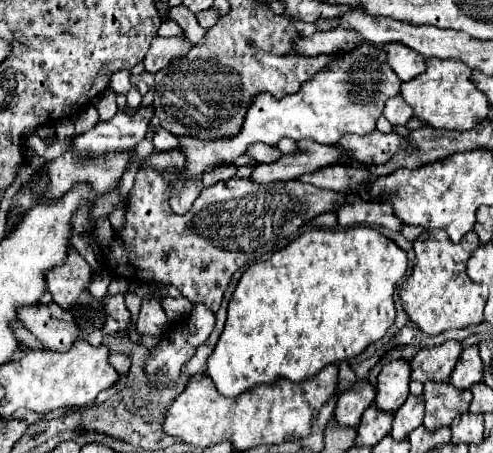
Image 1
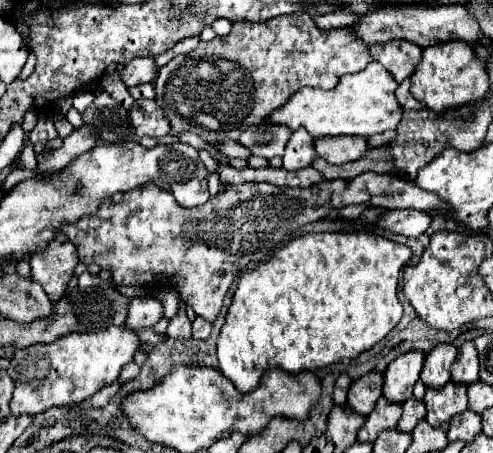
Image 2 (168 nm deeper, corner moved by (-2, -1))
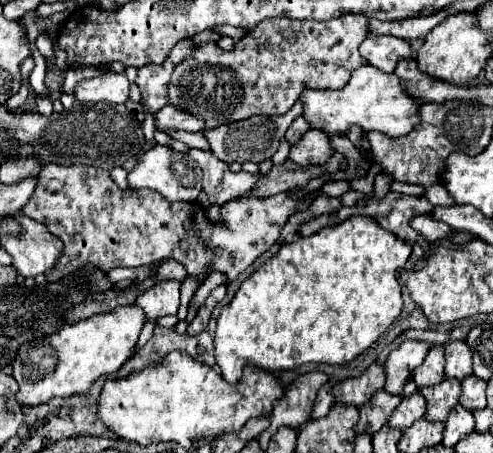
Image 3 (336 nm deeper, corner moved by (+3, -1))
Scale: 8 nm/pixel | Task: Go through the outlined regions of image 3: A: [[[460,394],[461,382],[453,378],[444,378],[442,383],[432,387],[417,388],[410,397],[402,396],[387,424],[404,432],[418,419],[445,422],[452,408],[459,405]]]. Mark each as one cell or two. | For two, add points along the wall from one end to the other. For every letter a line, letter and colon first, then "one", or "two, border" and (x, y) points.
A: two, border (417, 389), (426, 403), (425, 417)

